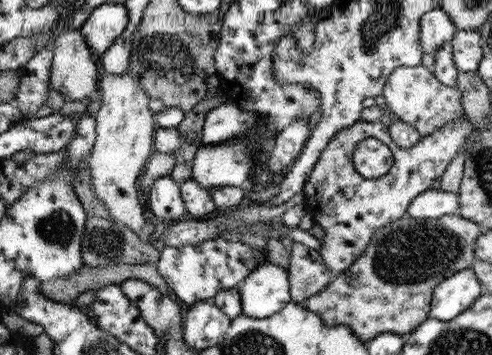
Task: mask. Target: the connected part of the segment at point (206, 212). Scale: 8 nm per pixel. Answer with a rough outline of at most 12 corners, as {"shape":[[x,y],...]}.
{"shape":[[195,179],[179,186],[188,220],[217,213],[211,193]]}

